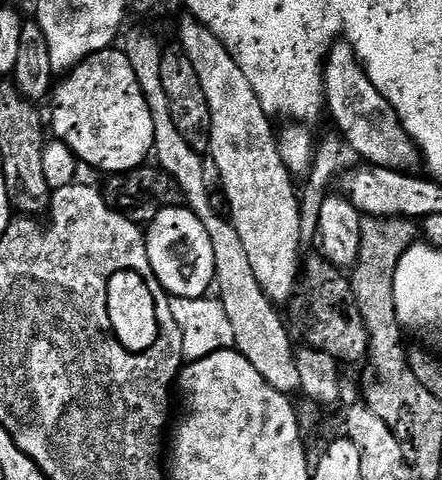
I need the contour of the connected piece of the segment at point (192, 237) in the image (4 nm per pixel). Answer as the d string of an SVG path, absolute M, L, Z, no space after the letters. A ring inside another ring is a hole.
M172 206L159 212L159 216L148 223L145 247L151 268L166 294L173 298L204 298L210 293L217 277L215 252L211 252L207 228L203 228L188 208Z

